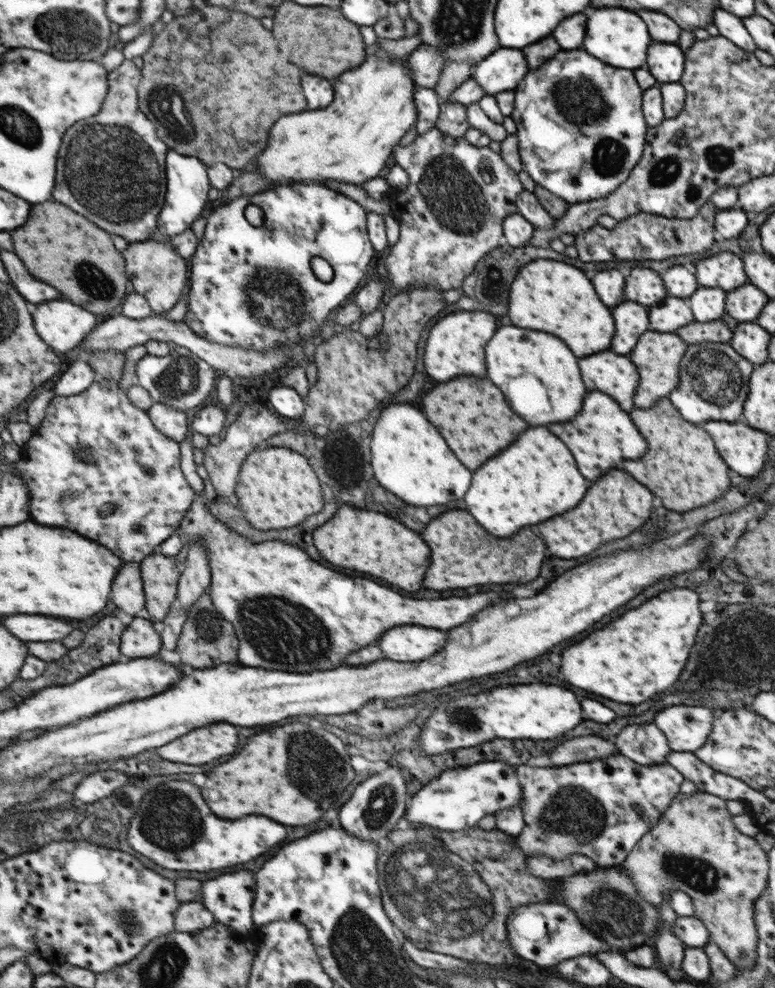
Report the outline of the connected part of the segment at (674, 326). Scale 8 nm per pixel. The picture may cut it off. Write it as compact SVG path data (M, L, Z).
M672 296L664 298L658 306L652 306L648 316L650 316L652 328L660 330L660 332L674 332L694 320L688 304L684 304L684 300L680 300L680 298L672 298Z

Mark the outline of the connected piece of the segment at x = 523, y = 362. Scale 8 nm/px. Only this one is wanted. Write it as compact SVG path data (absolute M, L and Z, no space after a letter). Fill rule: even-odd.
M502 326L486 346L488 378L504 392L510 408L528 424L540 426L550 422L572 420L580 412L586 388L580 378L578 358L556 336L528 328Z

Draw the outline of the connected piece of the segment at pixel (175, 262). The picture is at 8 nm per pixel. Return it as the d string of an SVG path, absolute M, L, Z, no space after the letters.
M144 241L130 243L123 250L126 259L126 269L134 290L142 297L146 297L154 314L168 312L181 300L181 296L188 287L189 266L188 260L182 258L171 243L158 241Z

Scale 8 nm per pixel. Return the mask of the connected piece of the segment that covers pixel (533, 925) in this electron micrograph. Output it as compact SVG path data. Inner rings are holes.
M562 902L528 903L528 906L516 908L507 920L507 942L524 963L533 962L544 967L560 964L581 954L610 950L610 946L590 934L576 913Z

